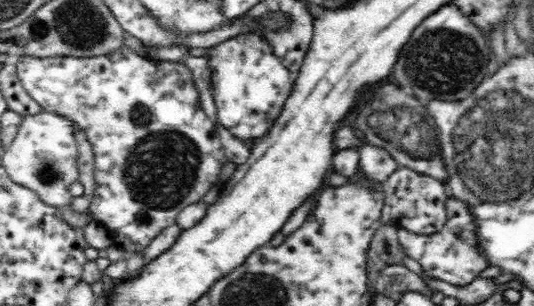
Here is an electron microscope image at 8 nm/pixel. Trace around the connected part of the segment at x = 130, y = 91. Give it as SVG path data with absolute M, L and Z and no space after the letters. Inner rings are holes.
M122 47L114 53L106 56L94 57L48 57L38 58L29 55L21 55L16 61L17 76L22 84L22 87L31 95L34 101L39 103L42 110L66 114L72 118L78 125L79 129L85 135L85 138L92 144L94 152L96 152L96 192L92 204L89 209L92 211L93 218L106 228L112 237L115 245L122 247L126 254L142 252L146 246L155 237L158 237L168 227L177 224L178 217L182 213L182 209L192 203L202 202L204 196L212 187L221 187L222 183L218 180L222 175L222 167L229 161L226 156L224 145L220 139L219 133L215 130L214 124L210 117L206 115L206 111L200 104L200 98L194 82L192 80L191 71L187 68L184 62L156 62L150 58L140 57L130 48Z

